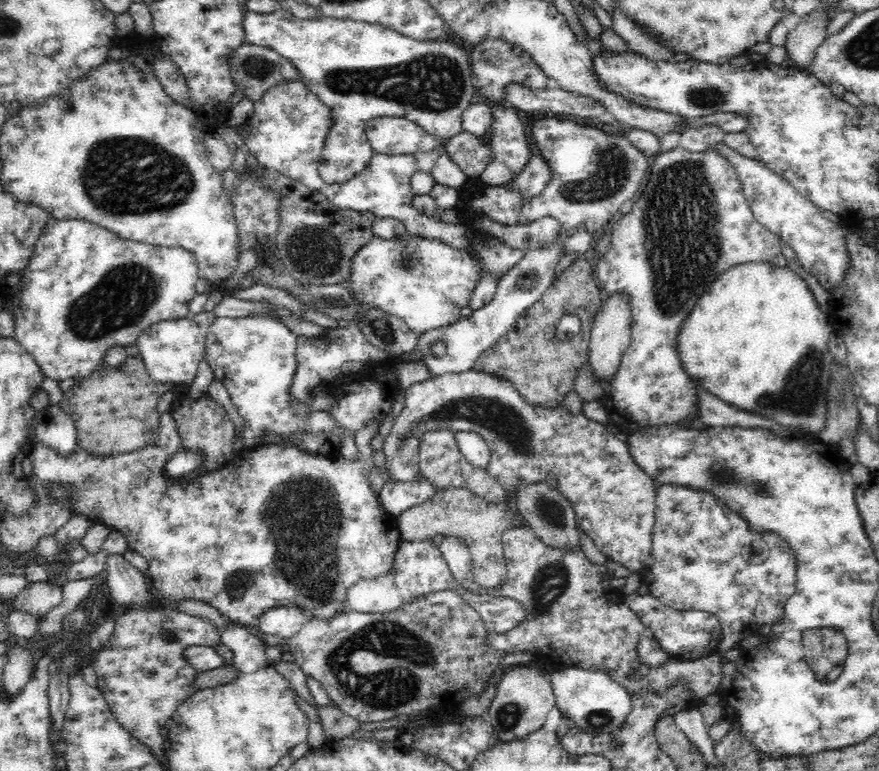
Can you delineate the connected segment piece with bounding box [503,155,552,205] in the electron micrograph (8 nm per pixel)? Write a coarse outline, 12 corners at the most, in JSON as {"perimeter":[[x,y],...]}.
{"perimeter":[[539,155],[503,186],[517,190],[527,205],[552,180]]}

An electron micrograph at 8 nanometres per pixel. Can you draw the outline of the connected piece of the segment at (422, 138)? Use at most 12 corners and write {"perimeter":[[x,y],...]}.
{"perimeter":[[402,117],[369,120],[366,135],[384,155],[424,153],[445,147]]}

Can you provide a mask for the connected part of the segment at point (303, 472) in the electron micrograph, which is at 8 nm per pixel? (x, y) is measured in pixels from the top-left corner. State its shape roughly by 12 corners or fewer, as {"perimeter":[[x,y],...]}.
{"perimeter":[[181,443],[32,478],[119,530],[164,602],[262,634],[346,611],[402,542],[357,461],[260,445],[190,482]]}

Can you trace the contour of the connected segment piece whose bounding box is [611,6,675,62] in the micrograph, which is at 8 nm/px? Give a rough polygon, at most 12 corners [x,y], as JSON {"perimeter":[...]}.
{"perimeter":[[618,7],[613,29],[632,53],[655,61],[674,61],[675,52],[650,38]]}

